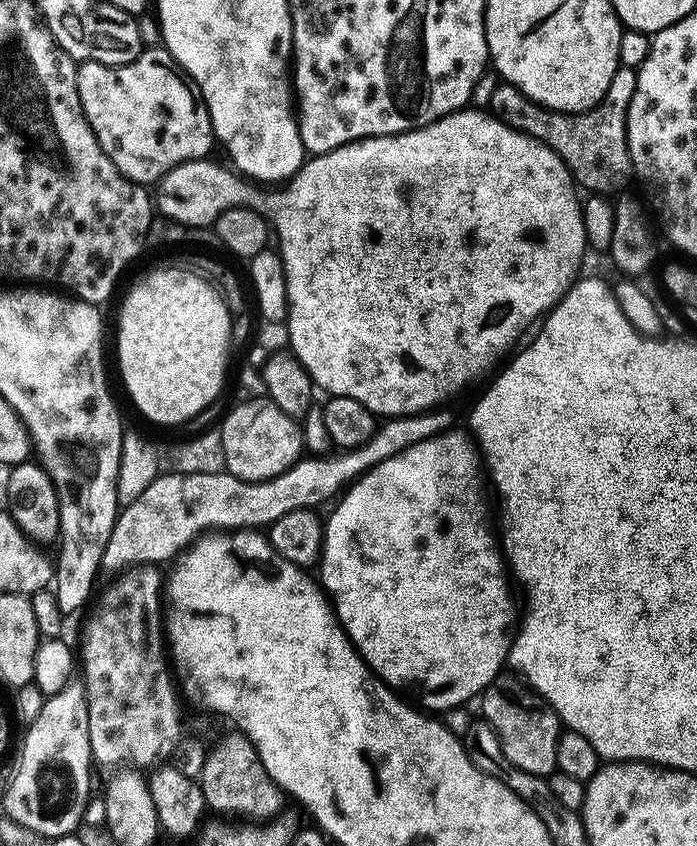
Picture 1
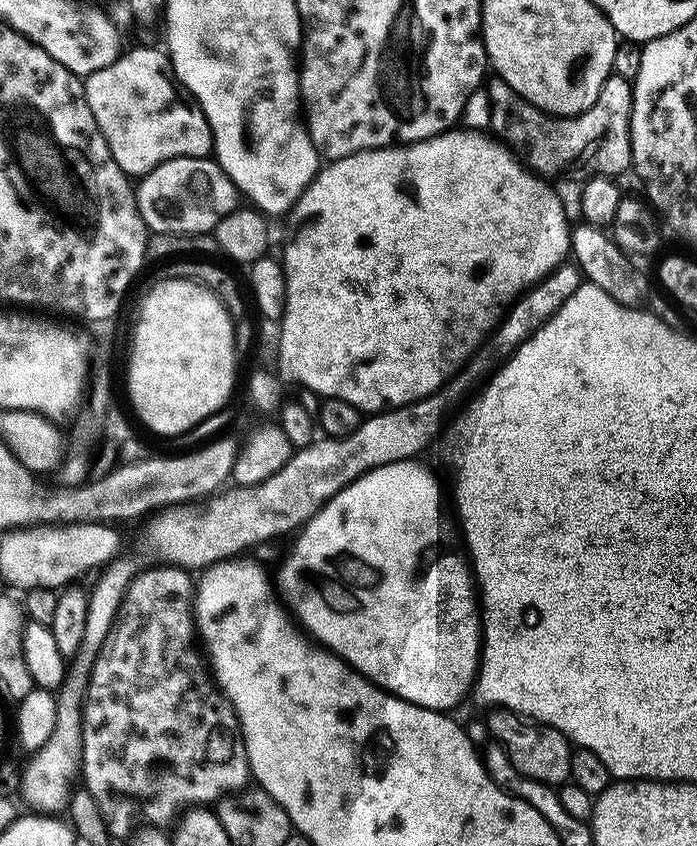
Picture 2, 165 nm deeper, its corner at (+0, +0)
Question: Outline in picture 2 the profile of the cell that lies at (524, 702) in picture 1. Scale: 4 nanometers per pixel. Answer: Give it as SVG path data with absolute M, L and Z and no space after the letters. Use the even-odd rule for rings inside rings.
M492 710L488 716L488 728L492 731L491 739L503 744L510 762L523 776L534 778L543 784L563 786L572 779L573 745L558 730L549 724L537 724L518 712Z

